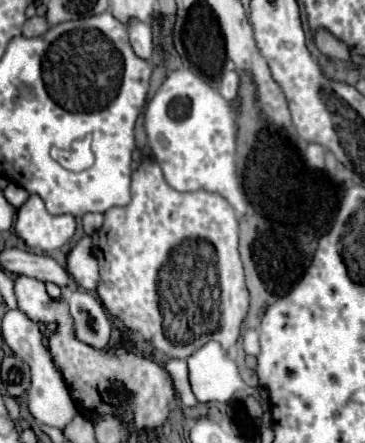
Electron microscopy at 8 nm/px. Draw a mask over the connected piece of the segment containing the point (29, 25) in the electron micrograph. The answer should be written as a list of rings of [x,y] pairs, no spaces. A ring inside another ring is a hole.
[[[31,17],[31,19],[27,19],[25,21],[25,25],[23,25],[23,35],[25,37],[41,37],[45,31],[49,29],[49,25],[47,25],[47,21],[45,21],[45,17]]]

